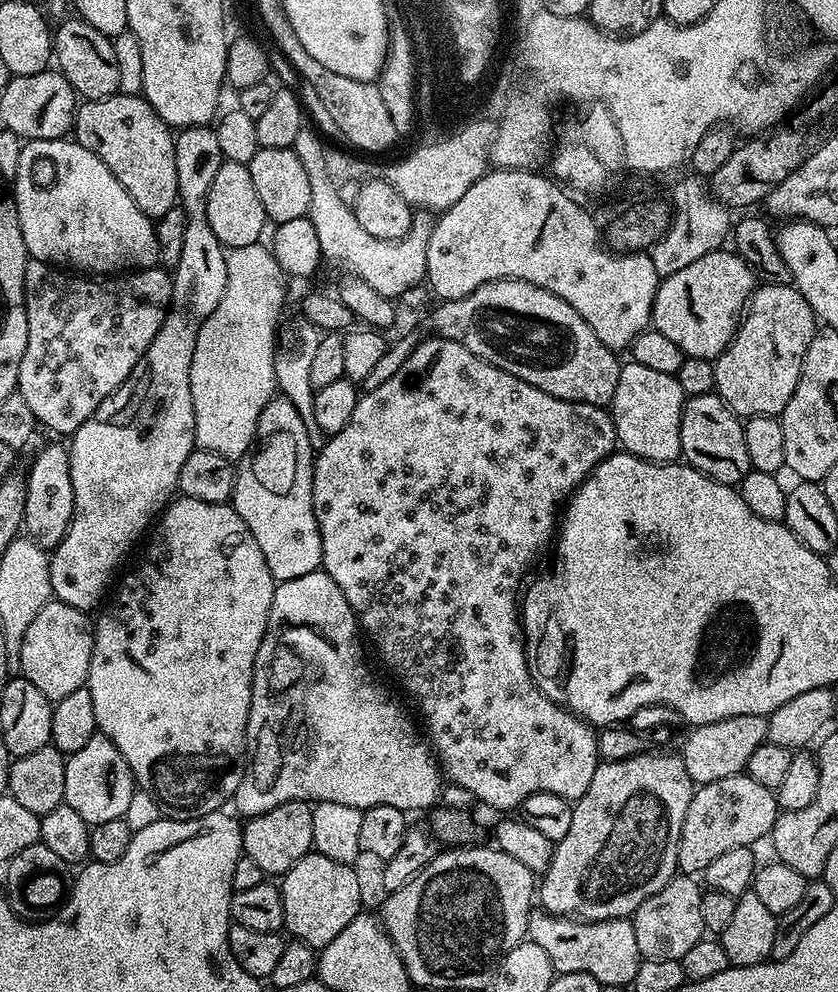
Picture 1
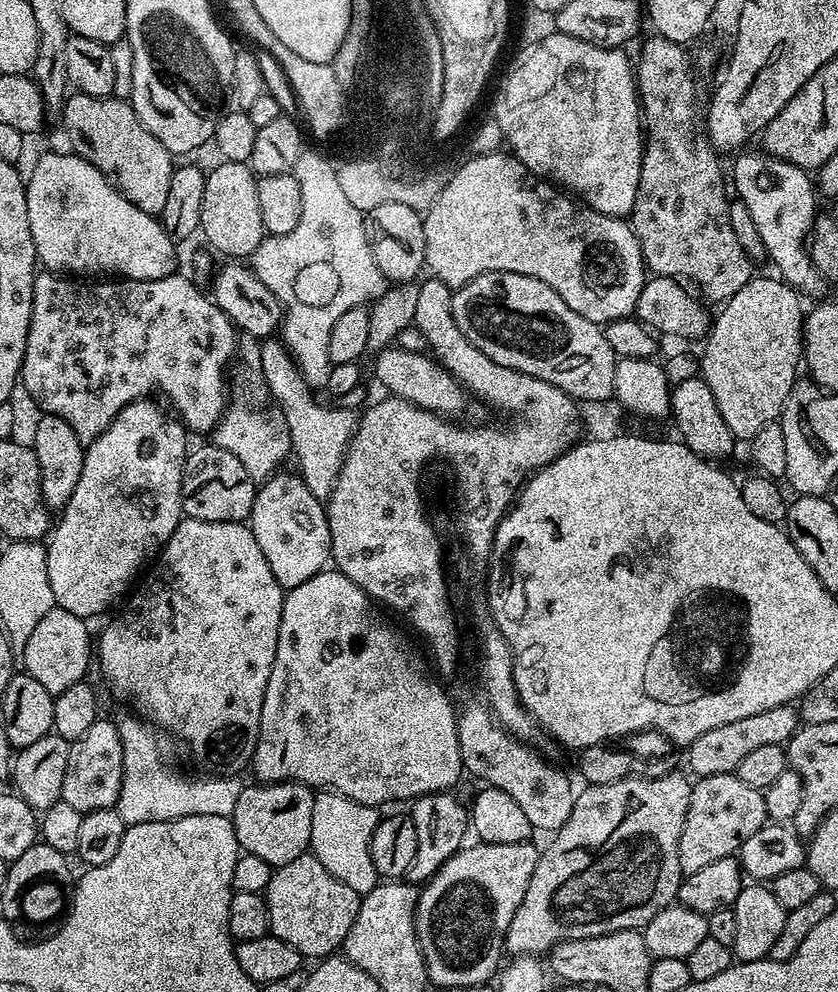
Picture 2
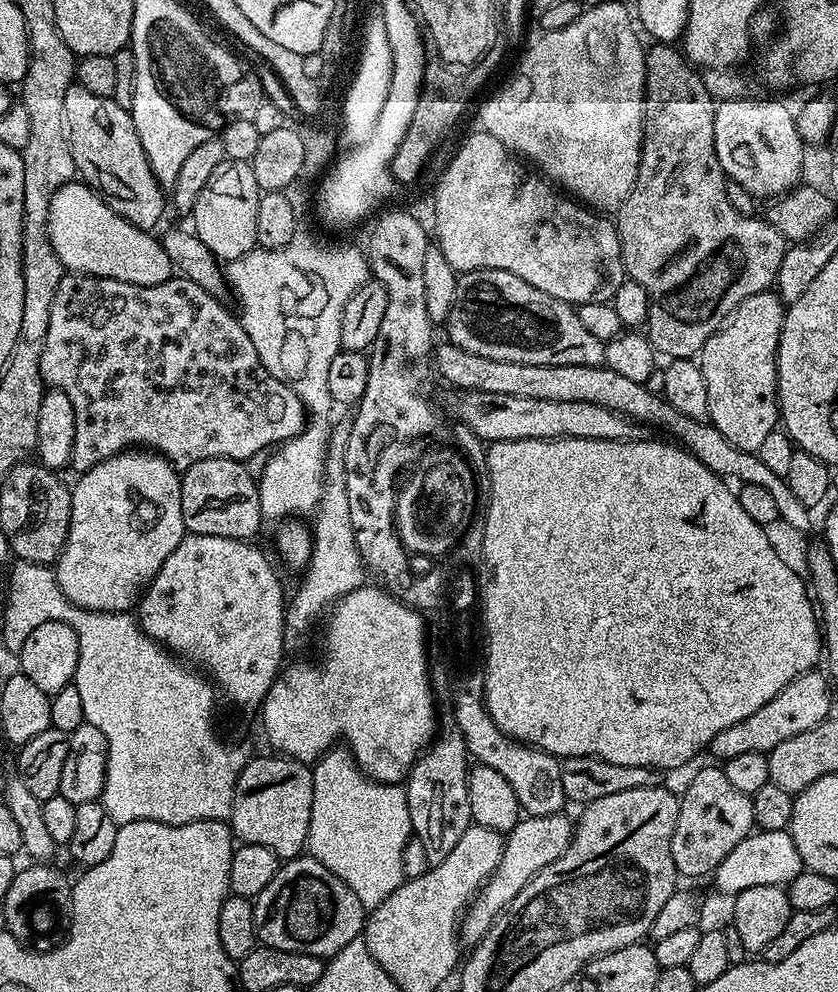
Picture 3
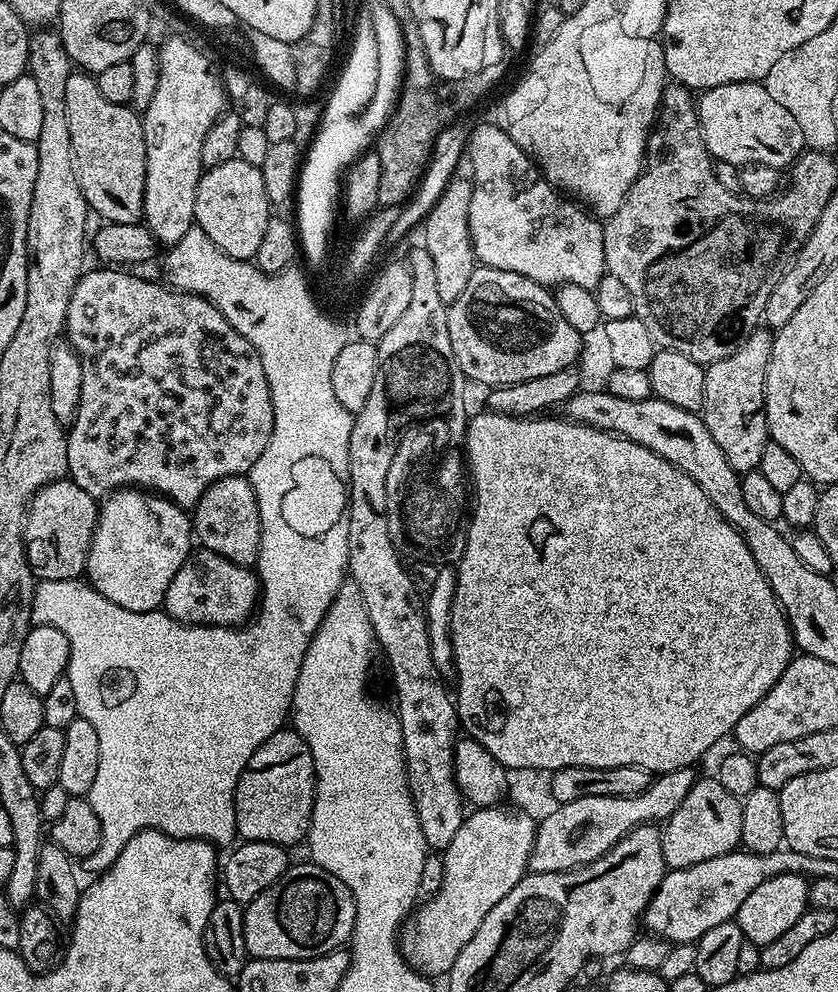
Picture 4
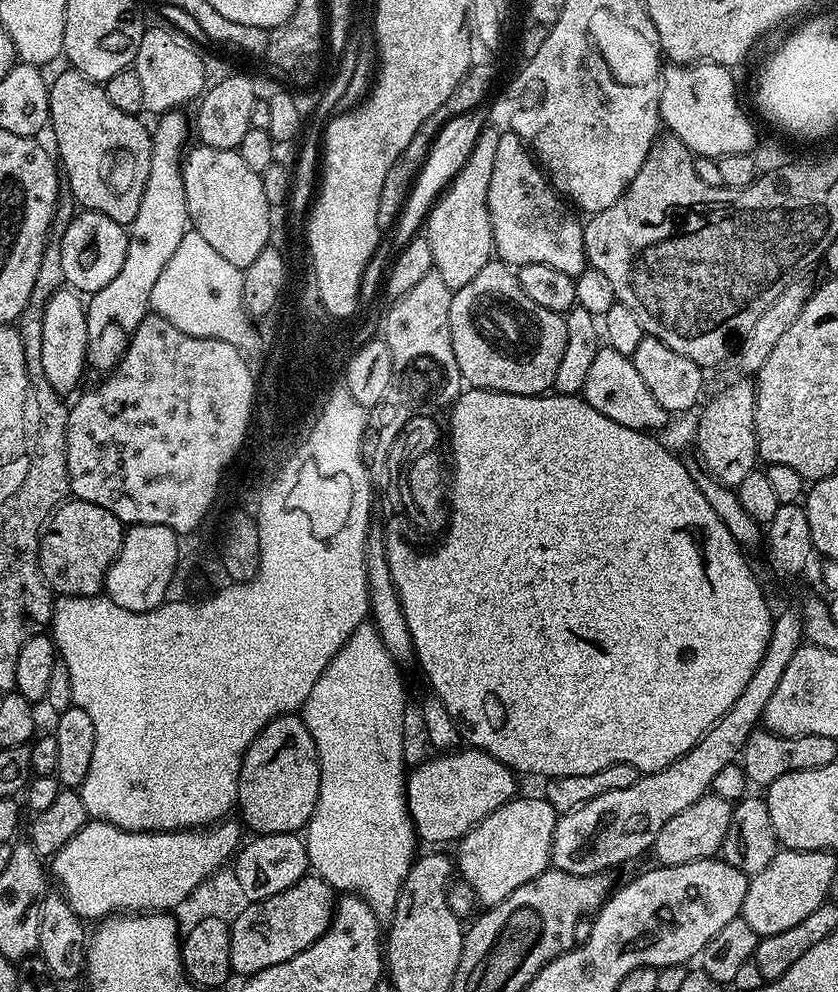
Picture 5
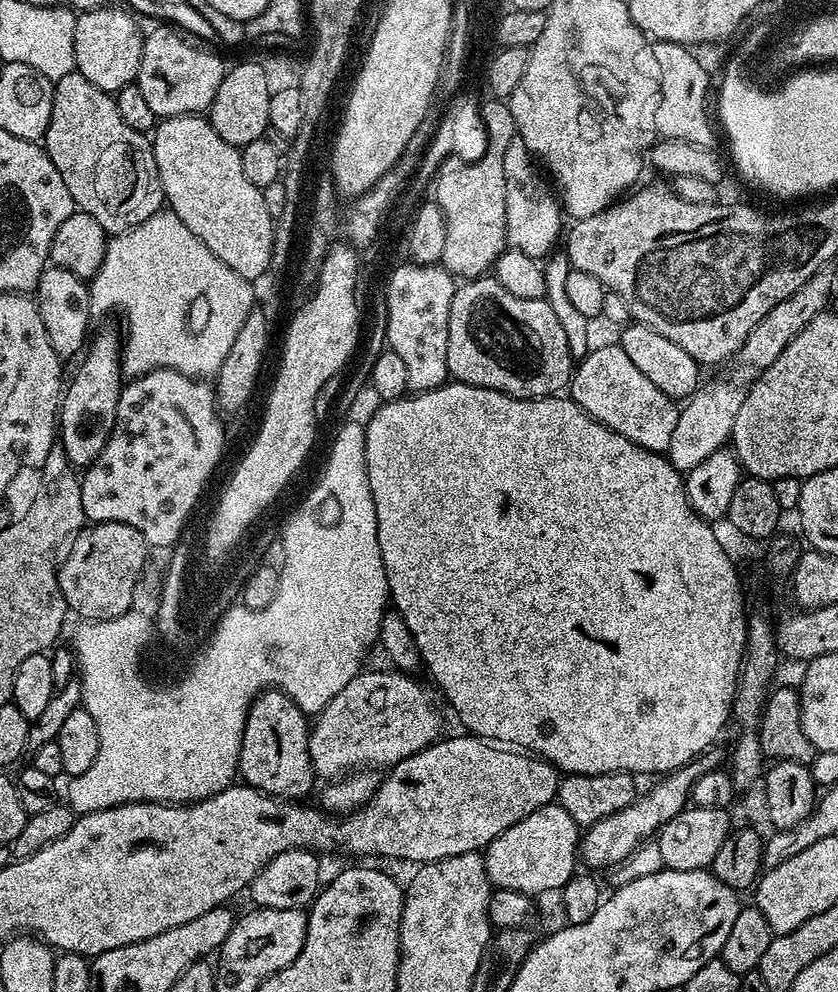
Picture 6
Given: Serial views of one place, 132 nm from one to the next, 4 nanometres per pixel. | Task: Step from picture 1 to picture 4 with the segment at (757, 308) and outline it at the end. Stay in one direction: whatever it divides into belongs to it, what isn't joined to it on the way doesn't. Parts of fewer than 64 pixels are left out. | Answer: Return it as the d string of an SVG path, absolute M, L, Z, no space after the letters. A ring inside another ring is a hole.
M761 326L752 332L726 359L707 365L704 370L704 407L702 419L706 430L722 446L726 462L741 474L755 472L762 462L762 446L769 442L764 411L766 366L770 362L773 333Z

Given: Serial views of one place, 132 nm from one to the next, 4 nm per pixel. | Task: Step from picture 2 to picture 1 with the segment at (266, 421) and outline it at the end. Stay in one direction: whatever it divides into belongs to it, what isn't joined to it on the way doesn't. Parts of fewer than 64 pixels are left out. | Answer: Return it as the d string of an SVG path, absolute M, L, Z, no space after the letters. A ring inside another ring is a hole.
M262 242L236 247L227 253L227 284L222 301L199 328L191 360L191 397L194 401L195 440L199 448L239 461L255 441L257 422L266 402L276 387L276 328L286 298L287 275L279 266L271 249Z

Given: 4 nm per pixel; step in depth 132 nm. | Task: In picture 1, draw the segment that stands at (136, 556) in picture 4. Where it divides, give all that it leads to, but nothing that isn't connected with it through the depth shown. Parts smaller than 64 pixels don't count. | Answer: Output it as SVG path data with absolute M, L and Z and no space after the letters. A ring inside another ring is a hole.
M208 126L181 128L175 133L174 158L178 166L178 204L186 213L186 238L182 241L182 258L171 273L172 300L164 316L154 342L146 346L142 358L118 390L114 390L94 410L94 414L76 432L71 433L68 457L70 458L70 482L74 486L76 509L66 538L57 548L51 549L50 566L51 595L66 606L74 606L80 612L91 613L92 607L105 599L104 591L140 535L149 531L150 525L168 507L174 489L180 482L182 462L197 447L195 440L194 401L191 397L191 360L199 328L214 313L222 301L227 284L227 255L223 244L218 242L210 222L206 218L206 197L218 166L224 164L222 146L218 146L218 134Z

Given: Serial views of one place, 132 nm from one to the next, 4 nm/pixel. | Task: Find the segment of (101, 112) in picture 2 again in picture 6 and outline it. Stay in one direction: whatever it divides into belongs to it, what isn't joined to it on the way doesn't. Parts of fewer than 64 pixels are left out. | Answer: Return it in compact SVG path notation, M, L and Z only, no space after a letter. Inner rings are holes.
M78 71L55 81L54 106L42 147L50 162L58 166L77 209L92 215L108 234L136 228L165 207L151 139L126 126L113 93L103 92Z

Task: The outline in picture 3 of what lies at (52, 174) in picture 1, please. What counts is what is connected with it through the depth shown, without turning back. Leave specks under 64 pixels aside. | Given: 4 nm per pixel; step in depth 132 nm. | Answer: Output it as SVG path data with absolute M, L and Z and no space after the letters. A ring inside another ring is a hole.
M83 182L64 184L50 202L48 219L54 252L72 274L101 276L138 286L158 286L173 279L174 265L161 241L151 231L130 223Z

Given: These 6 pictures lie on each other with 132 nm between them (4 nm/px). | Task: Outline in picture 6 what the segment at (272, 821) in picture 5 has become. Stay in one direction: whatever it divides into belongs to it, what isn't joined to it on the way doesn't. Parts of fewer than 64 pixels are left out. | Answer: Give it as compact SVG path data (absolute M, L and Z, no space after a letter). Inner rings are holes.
M265 690L252 701L248 707L246 726L242 734L240 747L240 766L238 776L250 788L257 788L267 796L279 796L281 800L299 801L312 788L314 771L311 756L308 753L308 736L310 731L309 717L289 698L279 690Z

